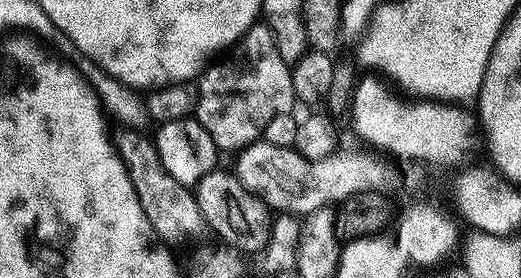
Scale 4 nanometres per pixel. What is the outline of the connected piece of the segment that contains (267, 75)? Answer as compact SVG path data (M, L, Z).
M256 21L234 47L208 67L199 76L197 86L199 100L194 118L223 153L234 152L262 140L265 125L269 125L273 117L290 115L297 107L291 67L281 53L277 53L277 41L273 41L273 33L262 21Z

